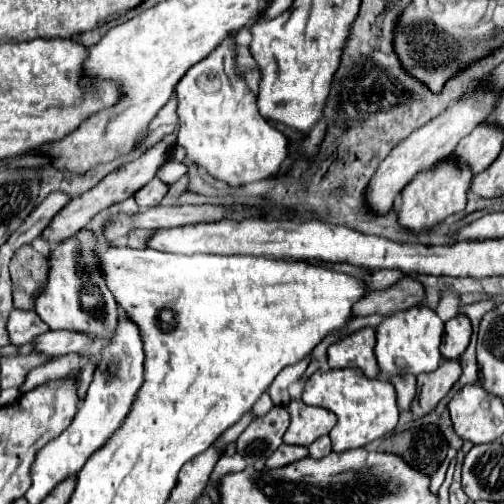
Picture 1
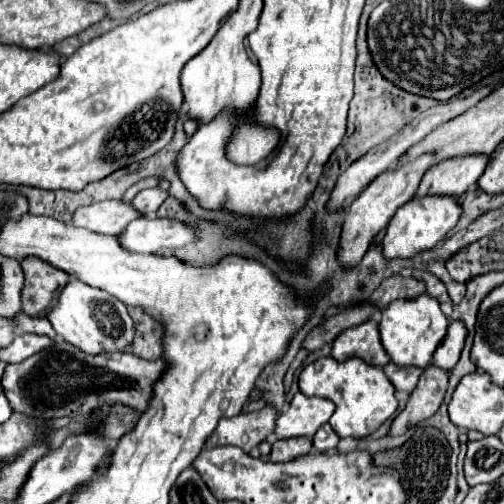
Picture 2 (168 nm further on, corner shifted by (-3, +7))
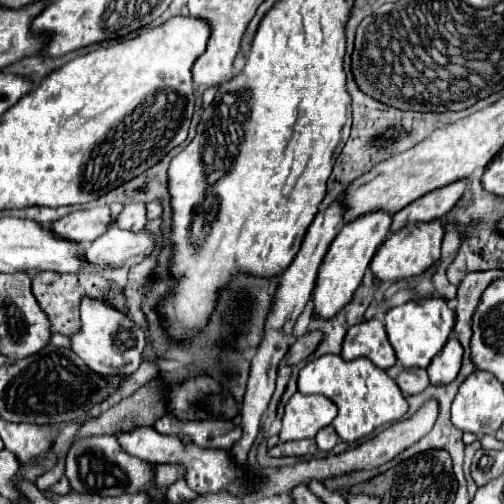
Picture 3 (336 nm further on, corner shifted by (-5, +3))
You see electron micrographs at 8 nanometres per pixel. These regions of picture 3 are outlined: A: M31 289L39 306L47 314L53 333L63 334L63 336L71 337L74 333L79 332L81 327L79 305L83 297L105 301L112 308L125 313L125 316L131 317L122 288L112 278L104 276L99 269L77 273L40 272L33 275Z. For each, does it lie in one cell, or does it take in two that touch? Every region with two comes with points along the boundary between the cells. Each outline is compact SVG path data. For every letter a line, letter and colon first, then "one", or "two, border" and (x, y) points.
A: one

